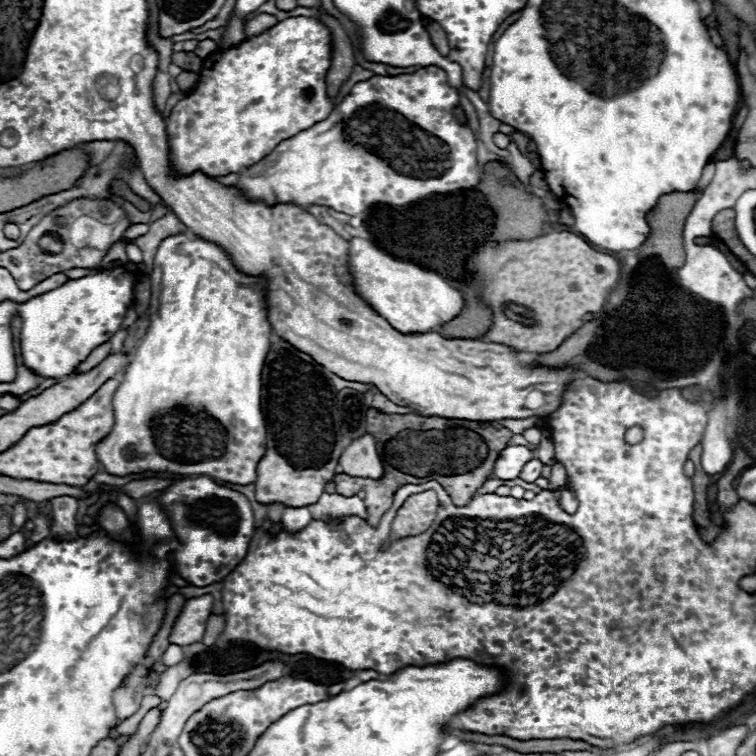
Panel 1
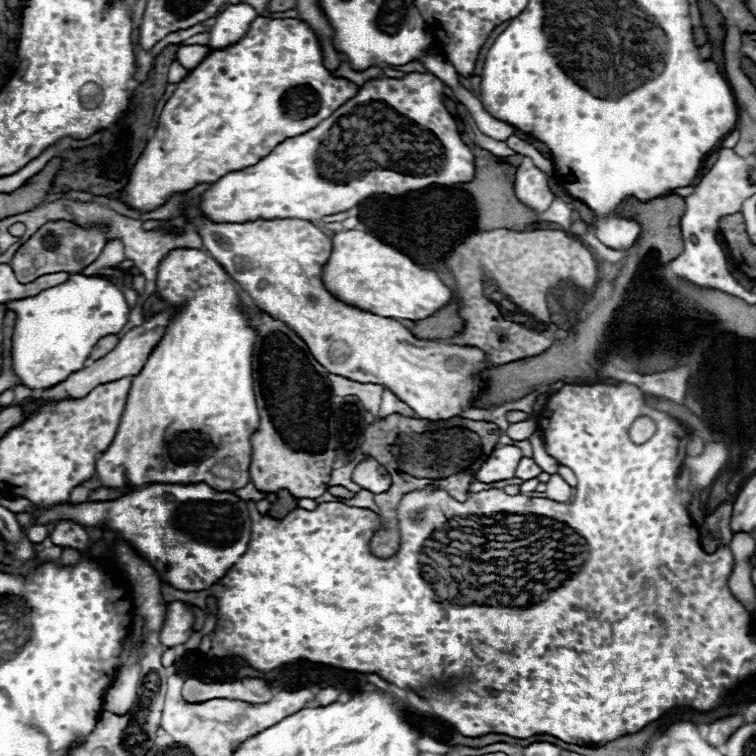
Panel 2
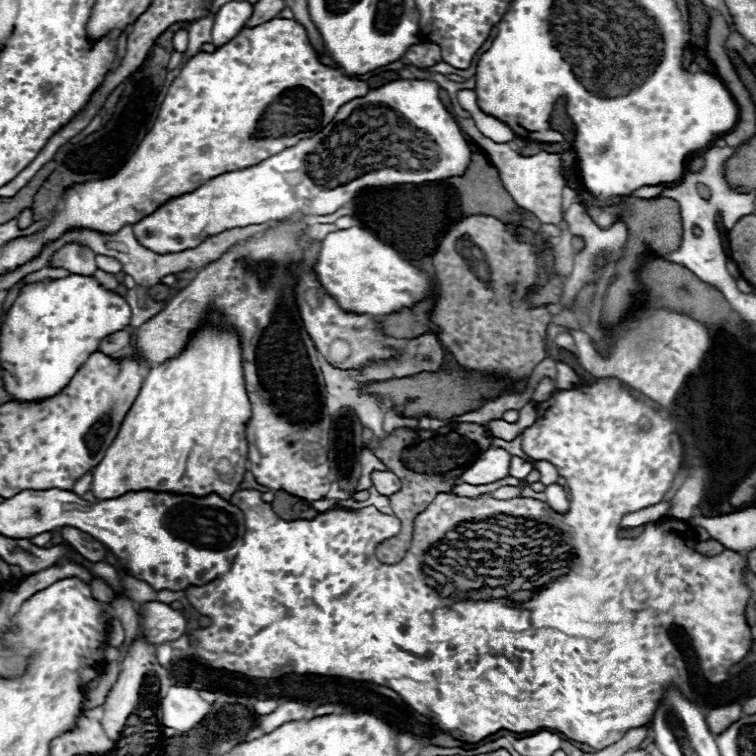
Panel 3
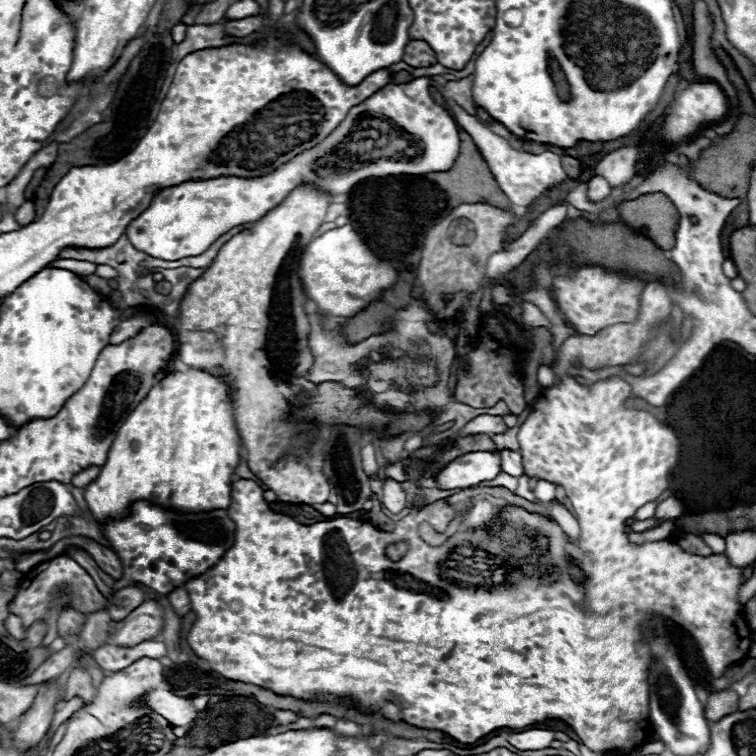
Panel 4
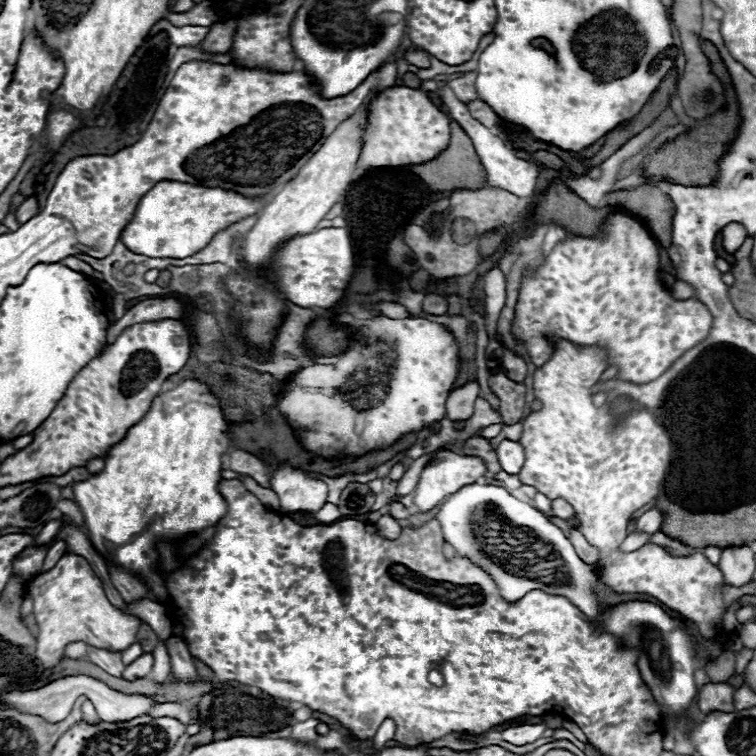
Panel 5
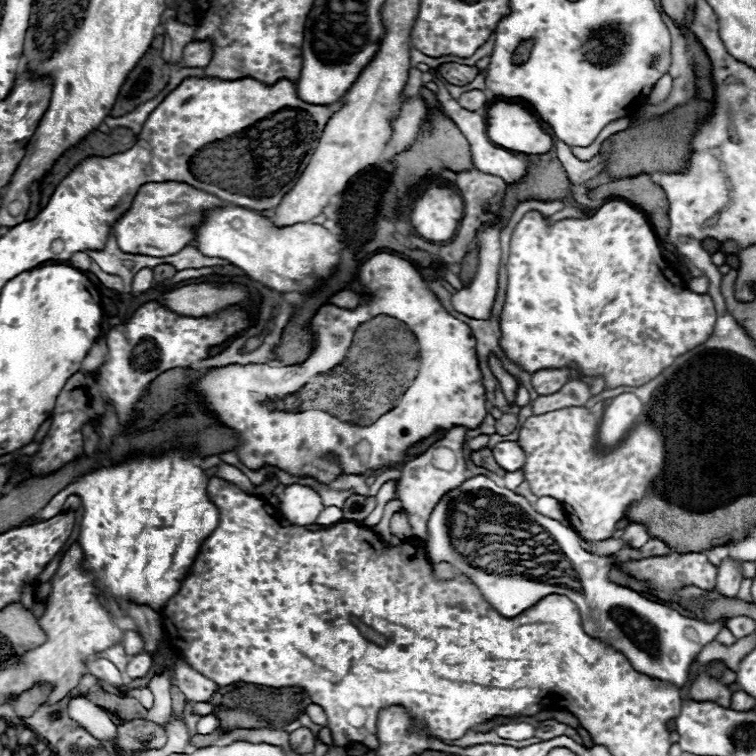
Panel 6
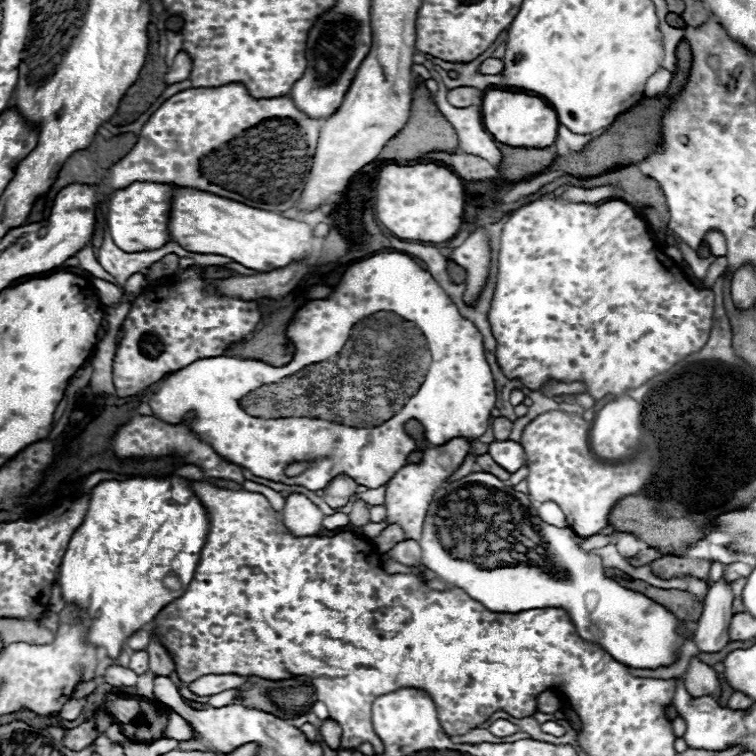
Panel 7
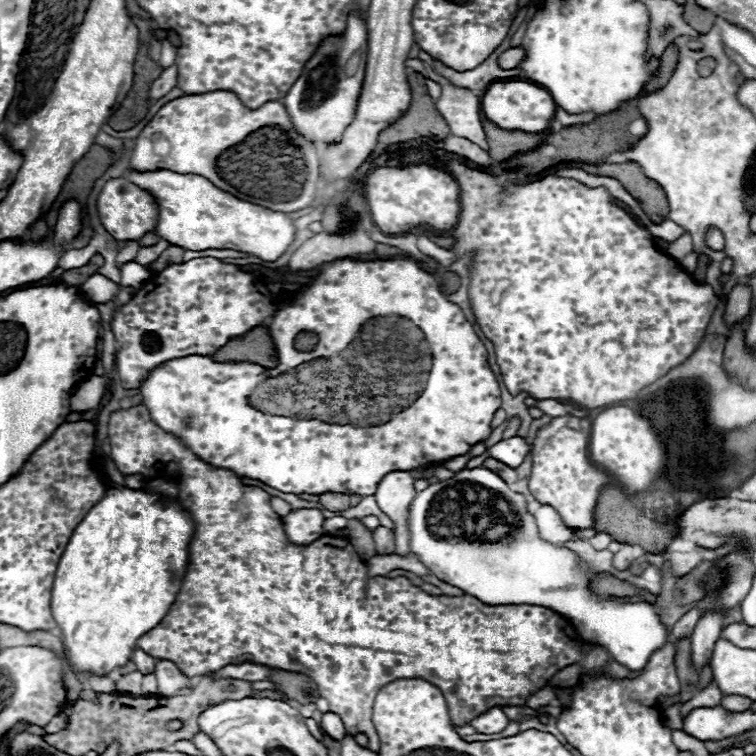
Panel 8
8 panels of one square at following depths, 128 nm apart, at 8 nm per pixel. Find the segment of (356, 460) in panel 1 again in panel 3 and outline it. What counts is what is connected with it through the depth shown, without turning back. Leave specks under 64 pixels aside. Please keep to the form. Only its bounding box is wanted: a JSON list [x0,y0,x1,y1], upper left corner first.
[370,470,400,496]

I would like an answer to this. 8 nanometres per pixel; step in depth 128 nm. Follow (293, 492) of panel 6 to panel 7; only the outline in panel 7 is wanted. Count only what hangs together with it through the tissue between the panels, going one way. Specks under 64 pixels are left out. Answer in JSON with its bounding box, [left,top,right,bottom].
[282,492,324,536]

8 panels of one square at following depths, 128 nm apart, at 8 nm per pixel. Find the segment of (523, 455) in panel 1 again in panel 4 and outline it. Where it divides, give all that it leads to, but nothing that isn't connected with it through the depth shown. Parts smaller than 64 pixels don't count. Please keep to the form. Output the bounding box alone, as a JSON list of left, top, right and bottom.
[436,451,502,488]

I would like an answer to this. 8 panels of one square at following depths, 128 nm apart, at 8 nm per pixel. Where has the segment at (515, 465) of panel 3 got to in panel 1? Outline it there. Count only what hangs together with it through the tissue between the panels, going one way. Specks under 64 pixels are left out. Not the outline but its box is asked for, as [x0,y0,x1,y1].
[520,460,542,482]

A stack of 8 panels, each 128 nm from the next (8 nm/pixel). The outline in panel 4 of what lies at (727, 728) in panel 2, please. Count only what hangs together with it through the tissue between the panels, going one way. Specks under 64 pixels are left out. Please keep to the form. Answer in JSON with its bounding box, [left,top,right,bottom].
[704,690,738,722]

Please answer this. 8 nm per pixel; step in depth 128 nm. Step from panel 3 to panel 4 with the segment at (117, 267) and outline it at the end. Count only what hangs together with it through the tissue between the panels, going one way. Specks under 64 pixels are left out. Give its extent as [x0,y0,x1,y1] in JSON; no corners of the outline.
[46,260,96,274]

